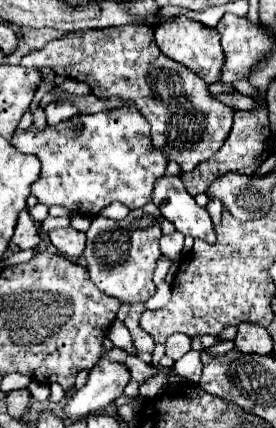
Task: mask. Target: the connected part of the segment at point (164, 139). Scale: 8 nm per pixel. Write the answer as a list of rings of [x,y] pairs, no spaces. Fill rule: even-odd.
[[[128,24],[128,26],[112,26],[112,28],[102,28],[102,30],[86,30],[86,32],[74,32],[66,34],[60,40],[52,40],[46,44],[42,50],[32,52],[22,58],[24,66],[36,66],[36,68],[50,68],[58,76],[64,78],[74,78],[74,80],[84,80],[94,96],[106,98],[106,96],[120,96],[124,106],[138,110],[152,126],[150,138],[152,146],[166,154],[170,160],[180,164],[182,172],[194,170],[196,164],[208,160],[214,156],[224,140],[230,134],[232,128],[232,108],[218,102],[210,92],[208,84],[196,76],[190,68],[184,64],[164,56],[160,48],[154,42],[152,36],[152,26],[144,24]]]

